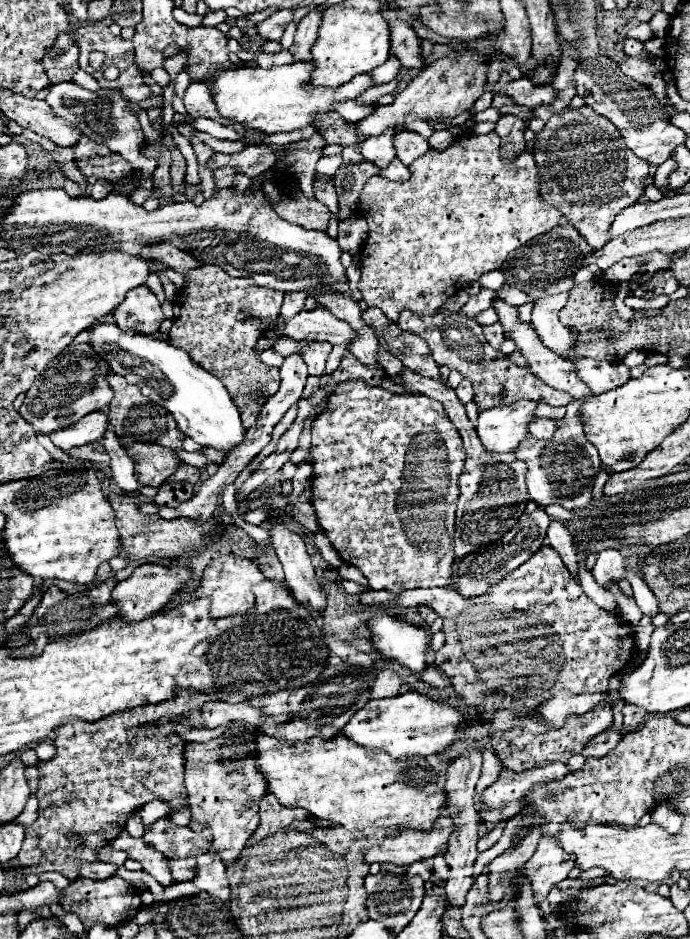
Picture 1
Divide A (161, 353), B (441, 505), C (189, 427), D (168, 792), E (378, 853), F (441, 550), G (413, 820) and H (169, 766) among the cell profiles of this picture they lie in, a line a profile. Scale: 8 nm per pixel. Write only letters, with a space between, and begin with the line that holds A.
A C
B F
D H
E
G

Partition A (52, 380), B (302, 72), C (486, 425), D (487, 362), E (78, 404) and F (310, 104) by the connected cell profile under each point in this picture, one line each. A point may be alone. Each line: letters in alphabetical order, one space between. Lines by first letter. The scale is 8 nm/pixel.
A E
B F
C
D

